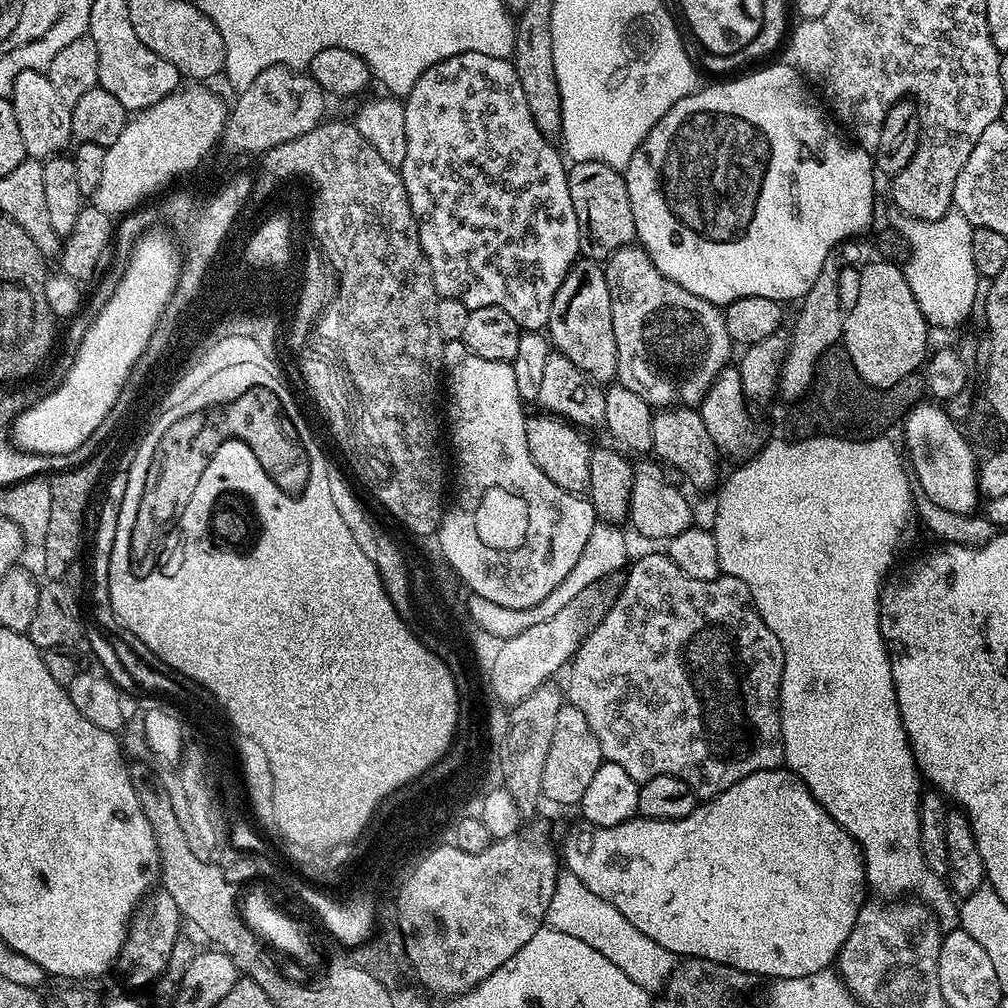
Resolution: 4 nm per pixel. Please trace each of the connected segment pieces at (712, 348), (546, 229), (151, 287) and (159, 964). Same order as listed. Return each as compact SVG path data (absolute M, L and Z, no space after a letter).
M629 246L620 248L613 256L608 257L603 265L606 274L606 286L610 286L610 310L614 318L614 342L618 346L618 366L616 367L616 380L627 390L632 390L638 394L639 398L644 398L653 409L663 410L673 406L696 406L704 399L704 396L710 390L710 386L718 378L718 374L723 368L729 367L734 351L734 345L730 334L726 334L726 322L724 321L724 313L719 307L710 302L706 302L702 298L698 298L698 294L690 294L690 290L682 290L682 286L678 286L678 282L674 282L670 278L666 278L666 274L662 274L658 270L658 266L654 266L654 262L648 256L647 252L639 246Z
M467 52L438 62L426 74L418 78L414 90L403 97L404 117L406 118L406 158L398 169L406 192L410 198L412 213L418 226L418 238L424 256L432 267L432 281L437 293L443 298L454 298L469 310L482 306L498 306L514 318L525 332L538 332L547 329L550 310L554 306L554 294L566 278L580 256L580 231L578 218L574 214L574 202L570 198L568 168L561 149L552 145L553 141L538 130L526 106L526 94L522 82L518 82L515 63L511 59L494 58L490 54Z
M147 231L136 241L131 255L126 260L128 269L117 279L116 287L111 290L111 296L105 308L86 330L81 346L76 352L74 364L70 366L65 380L53 393L29 405L11 422L10 439L17 449L36 452L38 455L66 455L90 438L90 434L98 429L99 424L110 413L119 394L122 393L123 384L134 368L134 364L146 350L147 340L154 334L154 328L158 325L158 320L167 307L171 295L174 294L175 284L178 282L181 254L177 251L173 237L158 231Z
M163 890L153 891L140 901L128 926L128 937L120 951L118 969L124 984L128 988L144 988L147 984L155 985L166 973L170 962L170 952L175 940L181 935L182 917L174 898Z

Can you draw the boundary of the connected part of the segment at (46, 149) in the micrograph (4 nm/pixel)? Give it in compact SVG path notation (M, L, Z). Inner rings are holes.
M26 70L14 80L10 97L14 118L18 118L18 130L22 134L22 146L31 159L45 161L49 156L63 153L72 140L72 110L50 86L43 72Z

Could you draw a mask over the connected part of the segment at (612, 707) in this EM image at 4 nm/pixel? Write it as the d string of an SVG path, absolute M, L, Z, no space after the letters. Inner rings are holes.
M663 551L642 557L632 569L630 568L627 569L629 572L624 580L624 589L617 594L616 600L614 596L609 603L608 613L581 642L580 649L572 657L567 669L567 703L582 710L582 718L590 722L590 730L594 730L594 738L598 738L604 760L622 766L622 770L626 770L626 774L630 774L630 778L637 782L658 778L662 774L682 778L682 782L689 784L701 801L722 794L727 788L758 770L781 767L784 764L784 739L780 733L780 683L784 669L784 651L782 642L774 638L774 630L770 630L770 626L766 626L766 622L758 614L746 582L723 574L714 580L698 582L698 578L682 574L682 570L678 570L678 566L674 566L674 562Z

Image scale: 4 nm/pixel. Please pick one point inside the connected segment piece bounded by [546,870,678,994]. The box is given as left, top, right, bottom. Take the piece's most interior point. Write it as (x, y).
(575, 909)

